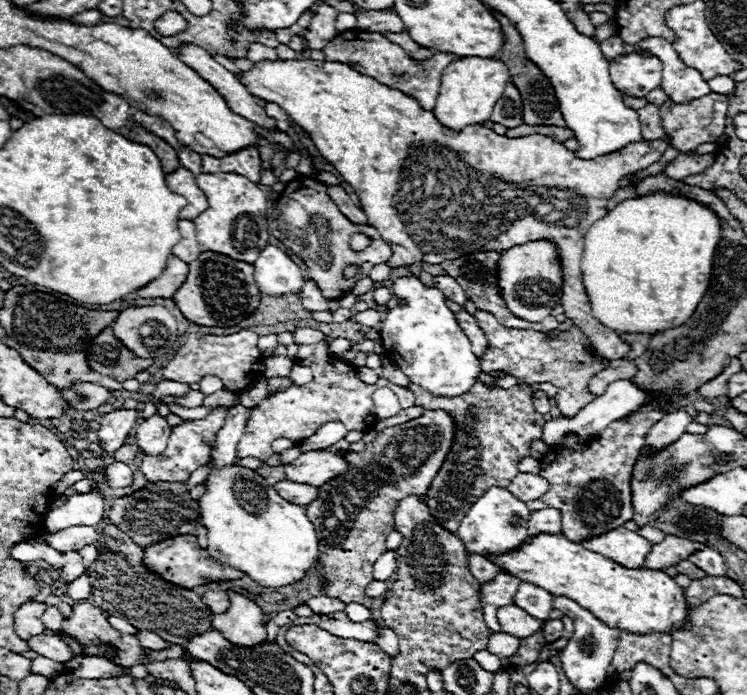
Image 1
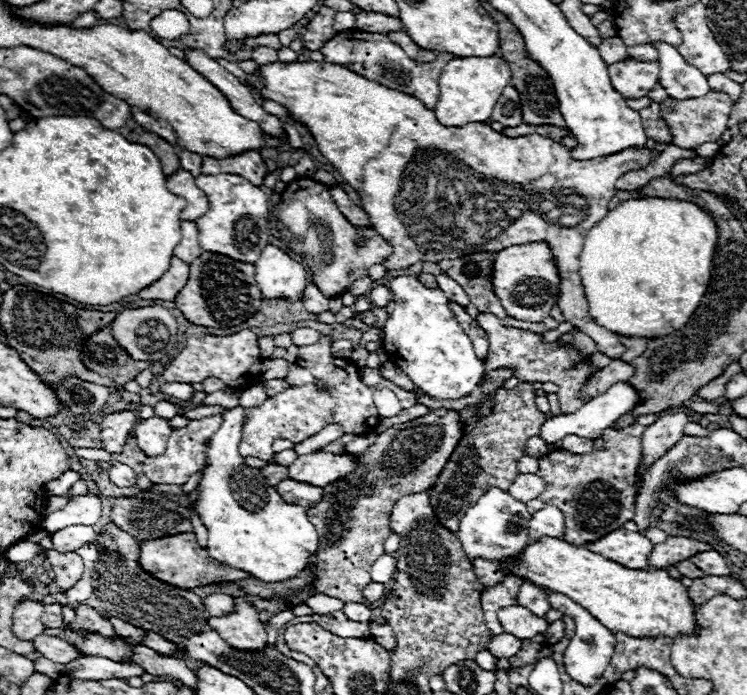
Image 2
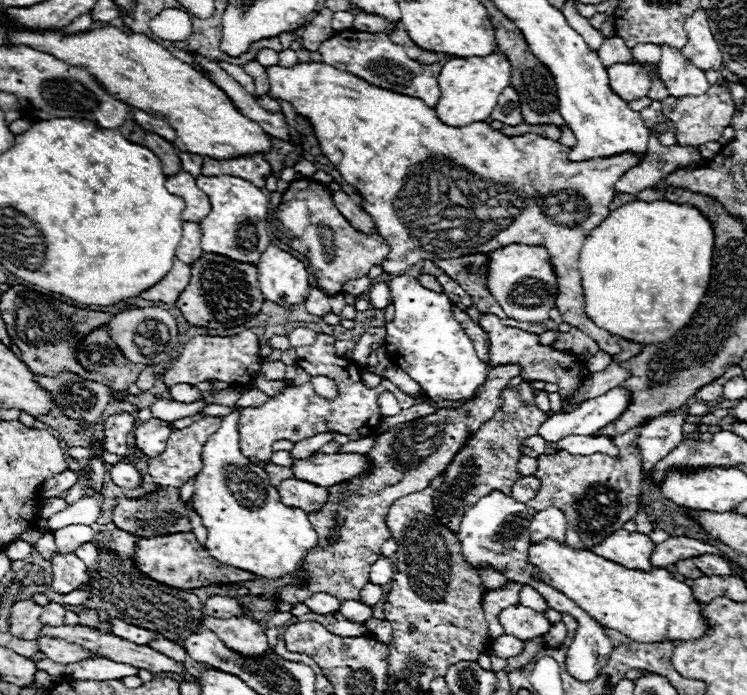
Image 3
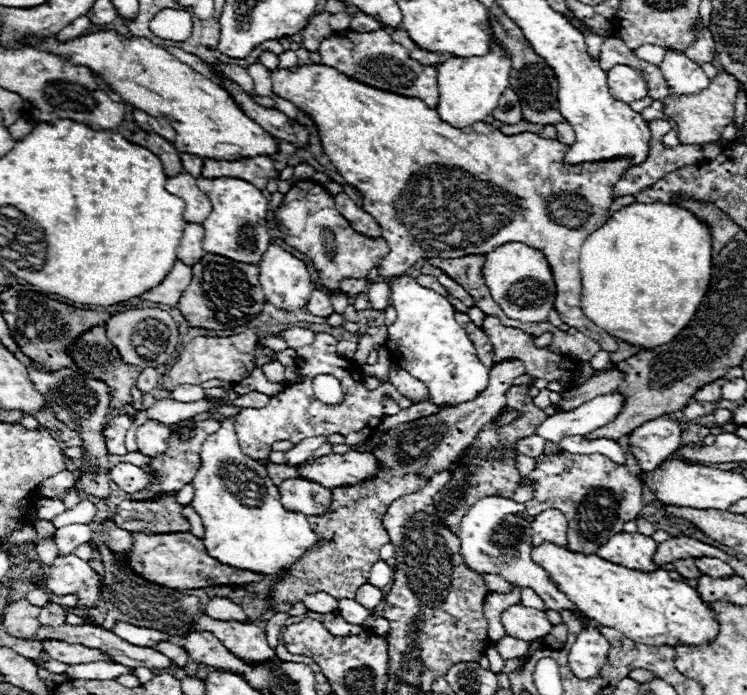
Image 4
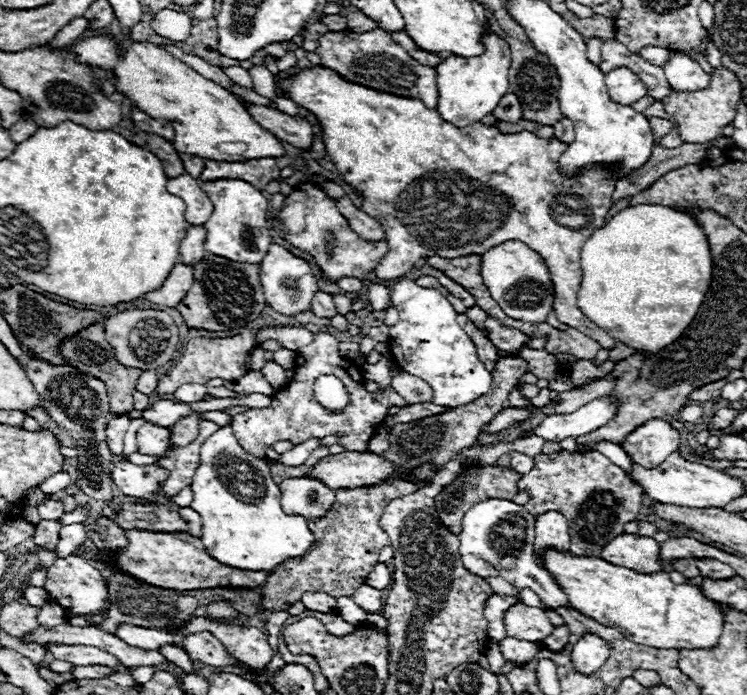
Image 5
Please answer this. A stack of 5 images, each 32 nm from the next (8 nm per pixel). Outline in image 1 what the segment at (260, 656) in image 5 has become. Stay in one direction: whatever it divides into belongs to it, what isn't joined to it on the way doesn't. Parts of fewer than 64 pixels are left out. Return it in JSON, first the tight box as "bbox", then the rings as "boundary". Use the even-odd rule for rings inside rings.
{"bbox":[212,592,266,646],"boundary":[[[228,592],[228,598],[230,598],[230,610],[212,618],[214,630],[218,630],[228,642],[234,642],[234,646],[258,646],[258,642],[264,642],[266,640],[266,628],[264,628],[266,622],[262,620],[262,610],[242,594]]]}

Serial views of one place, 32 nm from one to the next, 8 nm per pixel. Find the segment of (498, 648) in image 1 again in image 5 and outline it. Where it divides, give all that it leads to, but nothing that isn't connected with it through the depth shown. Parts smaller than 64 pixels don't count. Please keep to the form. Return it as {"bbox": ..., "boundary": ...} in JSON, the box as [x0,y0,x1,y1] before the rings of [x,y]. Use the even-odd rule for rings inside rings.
{"bbox":[500,638,542,668],"boundary":[[[504,638],[500,644],[500,650],[508,662],[514,662],[518,668],[524,668],[528,662],[536,658],[536,654],[542,650],[538,642],[526,642],[526,640],[516,640],[516,638]]]}

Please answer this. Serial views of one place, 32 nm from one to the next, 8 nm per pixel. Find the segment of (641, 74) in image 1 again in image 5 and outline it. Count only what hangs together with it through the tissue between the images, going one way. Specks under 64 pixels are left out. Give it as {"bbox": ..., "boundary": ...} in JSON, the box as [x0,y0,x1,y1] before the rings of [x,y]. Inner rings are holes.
{"bbox":[606,68,646,106],"boundary":[[[616,68],[610,74],[606,74],[606,88],[614,102],[626,102],[626,106],[630,106],[646,94],[646,86],[628,68]]]}

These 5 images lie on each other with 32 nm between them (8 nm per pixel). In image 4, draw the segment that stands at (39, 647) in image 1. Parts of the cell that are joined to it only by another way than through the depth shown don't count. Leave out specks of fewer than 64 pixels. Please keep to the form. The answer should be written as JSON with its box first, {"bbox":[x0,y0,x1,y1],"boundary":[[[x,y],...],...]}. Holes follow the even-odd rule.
{"bbox":[42,642,114,664],"boundary":[[[42,642],[44,652],[52,660],[60,660],[66,664],[88,664],[88,662],[110,662],[114,664],[114,658],[108,654],[102,654],[100,650],[90,650],[86,646],[70,646],[66,642]]]}

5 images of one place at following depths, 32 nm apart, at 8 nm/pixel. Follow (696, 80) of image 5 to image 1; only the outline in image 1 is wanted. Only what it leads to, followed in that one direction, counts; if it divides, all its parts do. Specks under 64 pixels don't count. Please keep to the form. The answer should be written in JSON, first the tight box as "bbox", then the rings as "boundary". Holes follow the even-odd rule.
{"bbox":[640,38,710,102],"boundary":[[[648,38],[640,44],[640,48],[650,48],[662,62],[662,90],[668,94],[674,102],[688,102],[700,96],[706,96],[710,92],[708,82],[698,76],[698,70],[688,68],[684,62],[680,62],[678,52],[672,48],[670,42],[662,38]]]}

